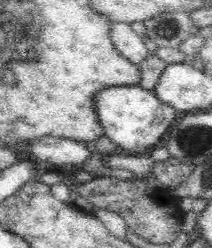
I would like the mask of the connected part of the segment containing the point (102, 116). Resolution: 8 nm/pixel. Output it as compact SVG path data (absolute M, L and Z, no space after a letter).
M141 85L107 86L93 96L93 107L99 123L103 125L107 135L117 146L134 155L147 154L159 142L159 138L169 129L179 113L172 106L163 104L153 90L147 90Z

